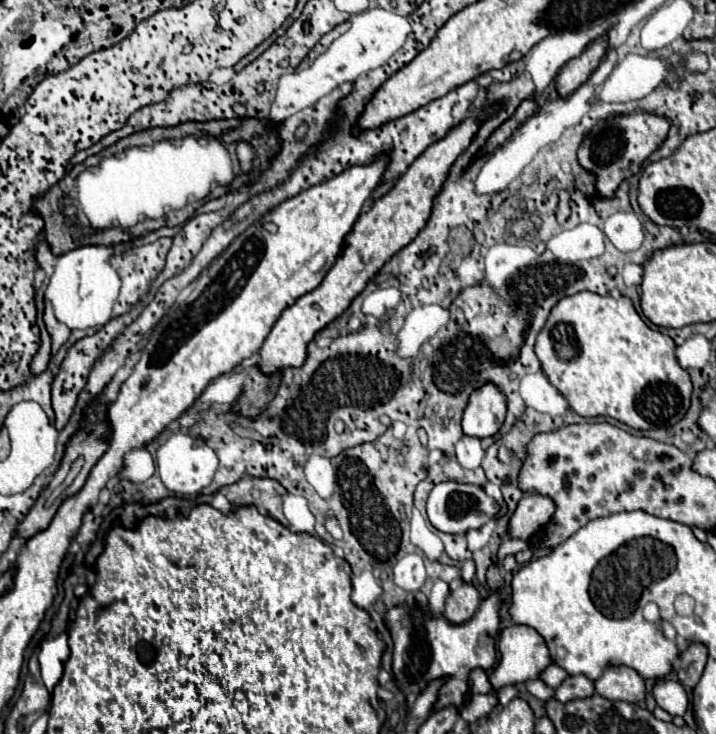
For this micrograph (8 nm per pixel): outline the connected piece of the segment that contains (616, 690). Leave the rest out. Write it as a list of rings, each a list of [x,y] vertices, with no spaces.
[[[608,667],[604,675],[596,681],[596,693],[610,701],[628,701],[640,703],[644,701],[646,687],[644,679],[630,667]]]

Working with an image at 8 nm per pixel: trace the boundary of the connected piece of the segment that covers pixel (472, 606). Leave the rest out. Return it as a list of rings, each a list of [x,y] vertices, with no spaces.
[[[462,583],[458,589],[454,589],[446,599],[444,617],[452,625],[462,625],[462,621],[468,621],[480,605],[480,593],[474,585]]]

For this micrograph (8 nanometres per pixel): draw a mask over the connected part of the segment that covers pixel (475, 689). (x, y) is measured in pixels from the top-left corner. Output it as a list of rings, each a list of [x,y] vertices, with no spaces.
[[[474,669],[470,673],[468,681],[470,681],[470,691],[472,693],[486,693],[486,691],[490,691],[490,683],[488,683],[488,677],[486,677],[484,669]]]

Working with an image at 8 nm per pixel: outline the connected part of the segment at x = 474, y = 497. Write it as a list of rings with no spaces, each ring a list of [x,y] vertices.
[[[456,481],[438,483],[438,485],[430,491],[430,497],[428,497],[428,501],[426,501],[426,509],[428,509],[428,519],[430,519],[430,523],[432,523],[438,531],[450,533],[450,535],[466,533],[466,531],[470,531],[470,529],[480,529],[484,523],[488,523],[492,517],[496,517],[498,511],[500,511],[498,503],[496,503],[492,497],[488,497],[482,487],[464,485],[464,483],[456,483]]]

